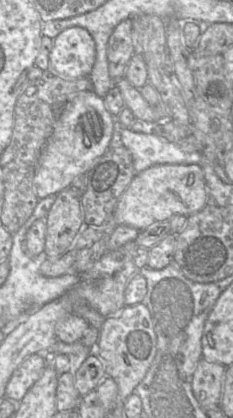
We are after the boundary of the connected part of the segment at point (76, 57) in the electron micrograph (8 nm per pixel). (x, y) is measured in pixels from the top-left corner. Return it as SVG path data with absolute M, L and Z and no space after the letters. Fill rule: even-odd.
M70 27L53 39L49 72L62 78L89 77L96 57L95 42L82 27Z

